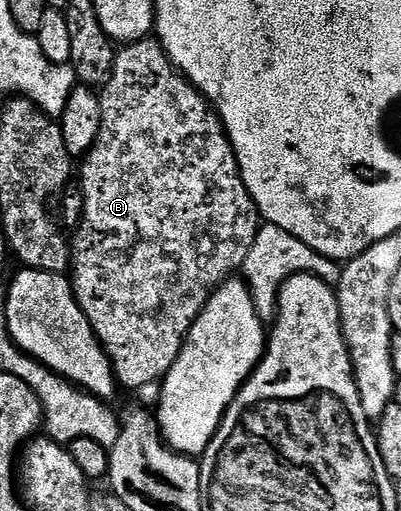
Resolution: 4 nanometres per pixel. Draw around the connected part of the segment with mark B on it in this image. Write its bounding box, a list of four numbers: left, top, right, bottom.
[69,37,261,387]

